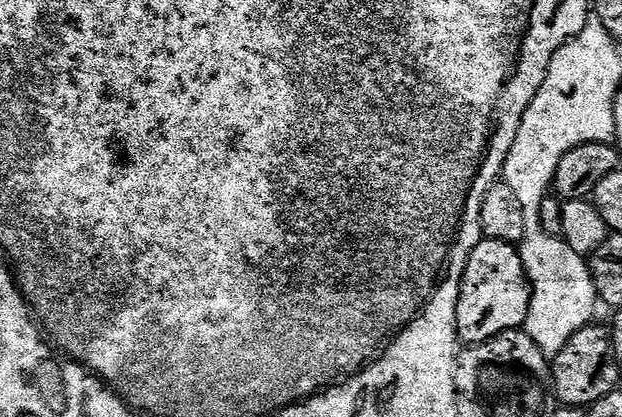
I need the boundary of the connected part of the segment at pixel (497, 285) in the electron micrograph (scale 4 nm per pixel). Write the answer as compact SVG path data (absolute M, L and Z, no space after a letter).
M494 239L481 241L471 252L460 287L457 339L462 346L478 345L503 331L524 326L533 290L516 244Z

